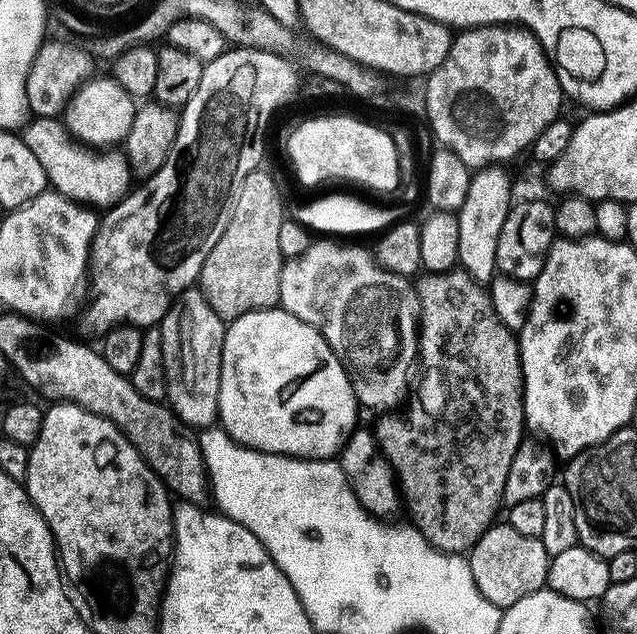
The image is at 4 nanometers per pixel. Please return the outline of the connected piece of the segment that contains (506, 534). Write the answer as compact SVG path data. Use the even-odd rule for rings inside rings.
M496 523L470 549L469 564L477 591L481 591L489 603L502 611L547 585L547 568L551 566L551 558L538 537L520 535L513 531L511 525Z

